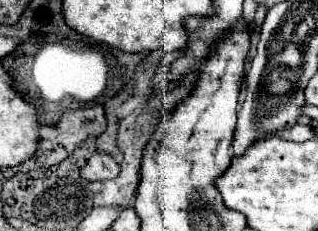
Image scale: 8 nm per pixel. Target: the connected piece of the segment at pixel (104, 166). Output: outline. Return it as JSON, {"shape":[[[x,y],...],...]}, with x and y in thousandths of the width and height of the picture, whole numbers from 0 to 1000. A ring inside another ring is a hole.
{"shape":[[[292,662],[274,706],[255,723],[255,766],[274,784],[324,784],[374,758],[368,697],[336,662]]]}

